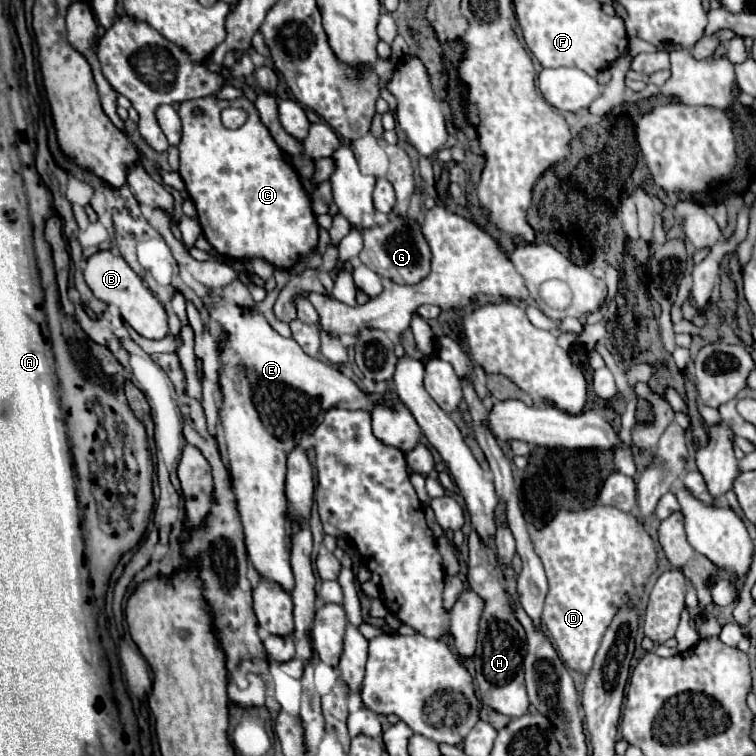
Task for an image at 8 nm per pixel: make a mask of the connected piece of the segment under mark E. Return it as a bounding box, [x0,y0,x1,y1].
[209,293,385,593]

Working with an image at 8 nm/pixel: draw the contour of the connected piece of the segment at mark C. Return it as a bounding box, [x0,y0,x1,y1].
[179,95,319,269]

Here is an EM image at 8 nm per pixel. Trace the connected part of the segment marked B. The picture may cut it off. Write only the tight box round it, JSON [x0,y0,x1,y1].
[83,249,169,339]

